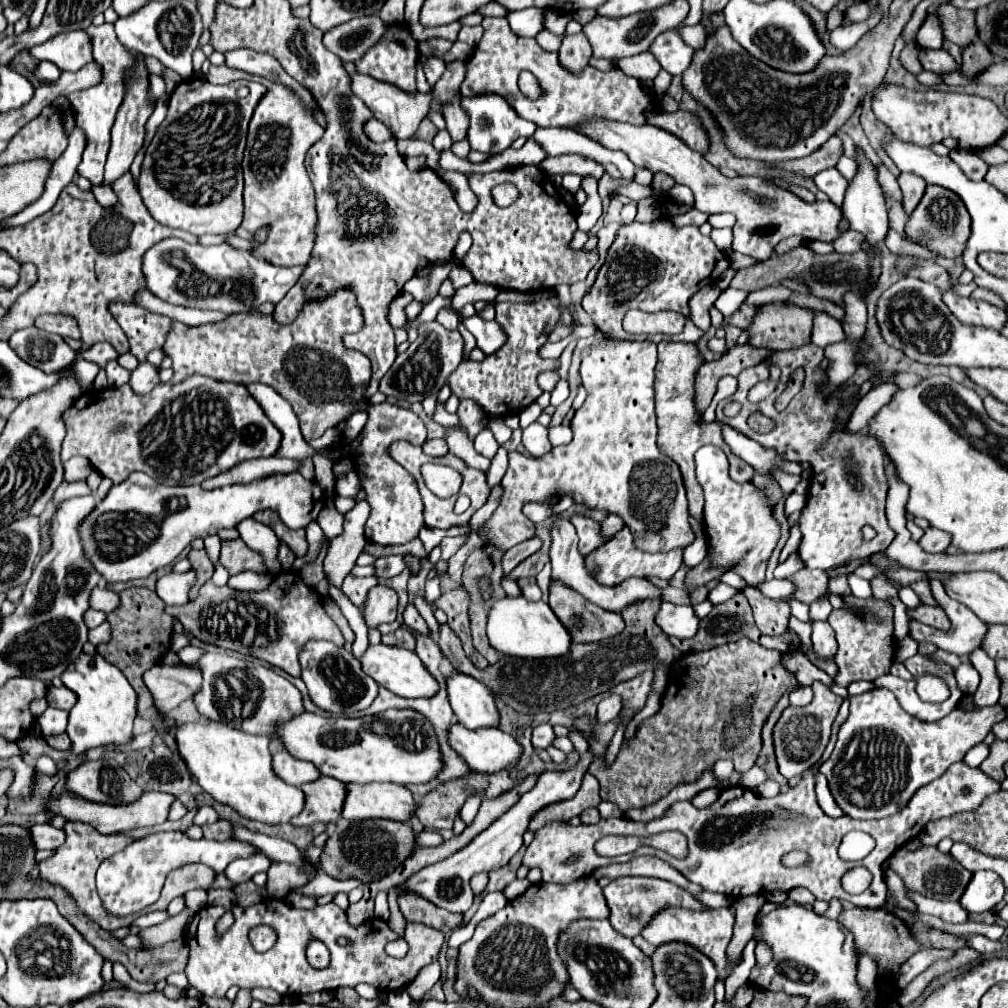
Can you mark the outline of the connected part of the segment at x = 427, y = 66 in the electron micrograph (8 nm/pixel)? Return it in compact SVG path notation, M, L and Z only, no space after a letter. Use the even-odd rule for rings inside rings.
M428 57L426 61L424 61L424 75L426 75L426 79L428 79L428 83L430 85L434 85L440 77L442 77L442 71L444 71L444 61L440 59L440 57Z

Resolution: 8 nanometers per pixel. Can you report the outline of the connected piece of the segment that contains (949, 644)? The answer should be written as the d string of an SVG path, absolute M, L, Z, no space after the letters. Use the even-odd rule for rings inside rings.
M932 579L930 585L932 585L932 597L946 611L952 625L948 631L938 631L938 629L932 629L928 625L910 621L908 635L916 643L930 641L944 651L950 651L956 655L968 655L970 651L980 647L982 637L986 633L986 625L966 605L950 599L944 591L944 585L938 579Z

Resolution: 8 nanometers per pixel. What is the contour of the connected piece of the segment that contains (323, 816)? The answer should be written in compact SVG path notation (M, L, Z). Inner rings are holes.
M318 777L316 781L302 783L300 787L306 795L306 807L302 815L290 819L292 825L312 825L316 821L336 823L342 813L342 803L346 799L346 783L332 777Z

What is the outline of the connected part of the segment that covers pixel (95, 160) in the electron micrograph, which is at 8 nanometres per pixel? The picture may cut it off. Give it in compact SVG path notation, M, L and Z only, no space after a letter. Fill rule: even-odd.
M104 23L100 27L90 25L86 29L86 33L90 35L90 41L92 41L94 61L102 69L102 79L100 79L98 85L94 85L90 89L70 93L68 103L70 103L72 111L74 111L76 127L82 127L82 133L86 135L86 149L84 149L82 161L78 165L78 175L86 177L92 185L100 185L104 180L104 166L111 144L111 128L115 121L116 111L118 111L118 107L120 107L120 103L124 99L126 71L136 65L136 57L118 43L116 33L114 33L114 25L110 25L110 23Z

